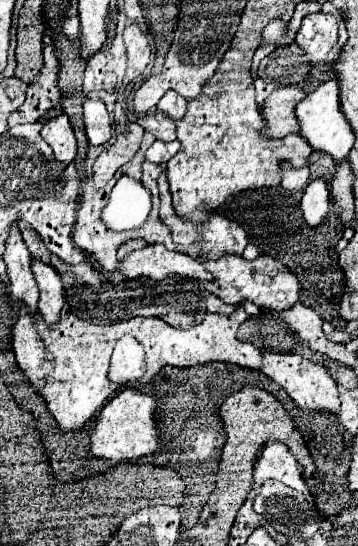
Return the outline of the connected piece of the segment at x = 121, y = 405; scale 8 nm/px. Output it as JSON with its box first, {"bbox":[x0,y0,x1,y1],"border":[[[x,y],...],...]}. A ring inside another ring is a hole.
{"bbox":[91,388,161,462],"border":[[[137,388],[121,390],[107,406],[101,410],[99,418],[91,428],[91,454],[97,458],[107,458],[115,462],[135,462],[147,454],[153,454],[161,448],[161,436],[155,416],[157,400],[155,396],[141,392]]]}

